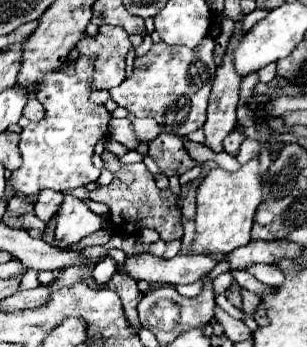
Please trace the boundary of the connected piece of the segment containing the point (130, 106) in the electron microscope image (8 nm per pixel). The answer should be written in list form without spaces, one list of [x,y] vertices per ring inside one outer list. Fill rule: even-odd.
[[[209,36],[197,48],[157,42],[145,56],[135,60],[133,74],[121,86],[111,90],[111,98],[137,118],[153,118],[163,132],[187,136],[189,132],[201,128],[207,120],[209,92],[217,70],[213,50],[215,42]]]

